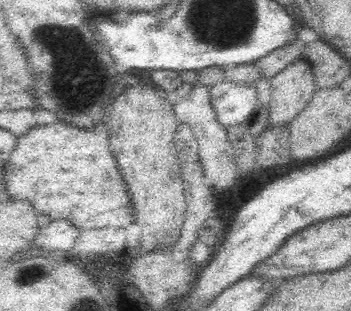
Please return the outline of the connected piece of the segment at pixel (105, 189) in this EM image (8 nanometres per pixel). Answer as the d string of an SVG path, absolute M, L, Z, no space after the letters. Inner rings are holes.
M98 118L96 126L86 130L64 122L56 122L50 126L34 128L30 134L22 135L16 141L16 152L6 155L6 190L12 198L28 200L36 210L48 214L52 220L70 218L78 228L126 228L134 222L134 212L130 204L128 186L122 180L122 172L118 168L116 158L112 156L108 132L100 130L100 122L107 124L107 120Z

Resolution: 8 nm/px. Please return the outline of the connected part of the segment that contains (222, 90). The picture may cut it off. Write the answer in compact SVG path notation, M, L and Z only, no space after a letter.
M222 81L210 87L210 101L220 125L249 124L259 108L258 90L254 86Z

